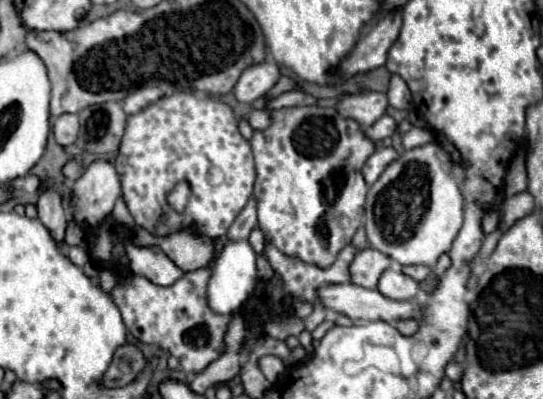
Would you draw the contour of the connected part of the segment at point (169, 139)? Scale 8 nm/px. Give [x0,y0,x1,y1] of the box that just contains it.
[115,91,255,239]

